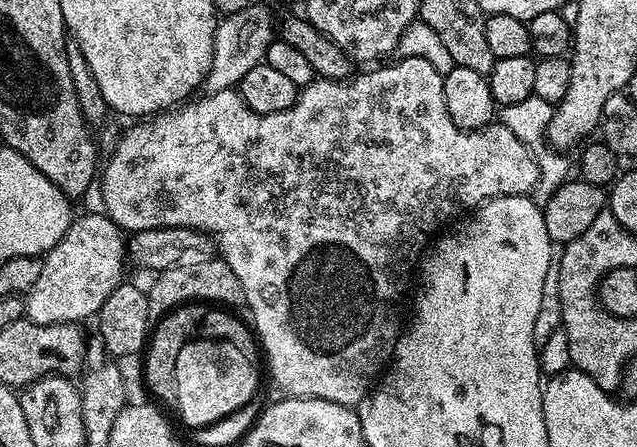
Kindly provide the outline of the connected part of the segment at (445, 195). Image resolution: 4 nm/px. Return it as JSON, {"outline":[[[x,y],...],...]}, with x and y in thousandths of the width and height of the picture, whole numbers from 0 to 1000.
{"outline":[[[628,128],[623,141],[615,141],[611,150],[592,148],[589,154],[578,154],[573,168],[560,166],[557,172],[548,172],[538,181],[532,177],[505,177],[495,174],[488,190],[476,197],[466,210],[462,235],[455,244],[443,244],[443,253],[399,253],[399,244],[392,244],[386,235],[386,226],[377,215],[375,201],[363,199],[356,204],[334,204],[320,208],[309,230],[295,226],[281,244],[265,246],[262,253],[251,253],[237,271],[220,271],[215,284],[207,284],[188,313],[182,320],[182,331],[176,338],[176,349],[170,356],[170,367],[162,367],[160,398],[157,409],[157,436],[163,443],[162,470],[171,490],[181,494],[188,506],[188,515],[196,521],[212,521],[223,515],[248,512],[250,508],[297,508],[301,515],[319,517],[331,528],[338,541],[338,559],[347,579],[355,584],[356,593],[366,602],[367,613],[374,620],[375,635],[385,658],[385,680],[388,691],[396,694],[394,729],[399,734],[407,774],[411,779],[411,794],[421,801],[421,830],[427,837],[427,848],[441,866],[444,881],[452,888],[466,893],[510,893],[512,897],[524,897],[538,911],[557,913],[570,893],[578,886],[579,875],[586,872],[587,859],[601,841],[608,819],[615,810],[622,790],[622,763],[631,747],[631,714],[628,723],[628,685],[634,678],[634,658],[641,651],[641,631],[648,631],[650,609],[655,604],[656,591],[667,568],[669,555],[680,541],[681,528],[699,506],[695,503],[702,490],[721,492],[730,477],[739,477],[769,445],[780,445],[790,436],[829,436],[840,423],[848,405],[848,380],[841,367],[835,338],[826,333],[826,324],[819,324],[819,315],[813,315],[813,306],[807,306],[807,298],[801,298],[801,289],[794,289],[782,271],[774,271],[763,284],[755,284],[750,293],[727,293],[719,289],[719,280],[713,280],[713,262],[706,262],[706,244],[700,244],[700,208],[697,206],[697,168],[688,154],[681,154],[681,145],[675,145],[675,136],[669,136],[662,128]]]}

